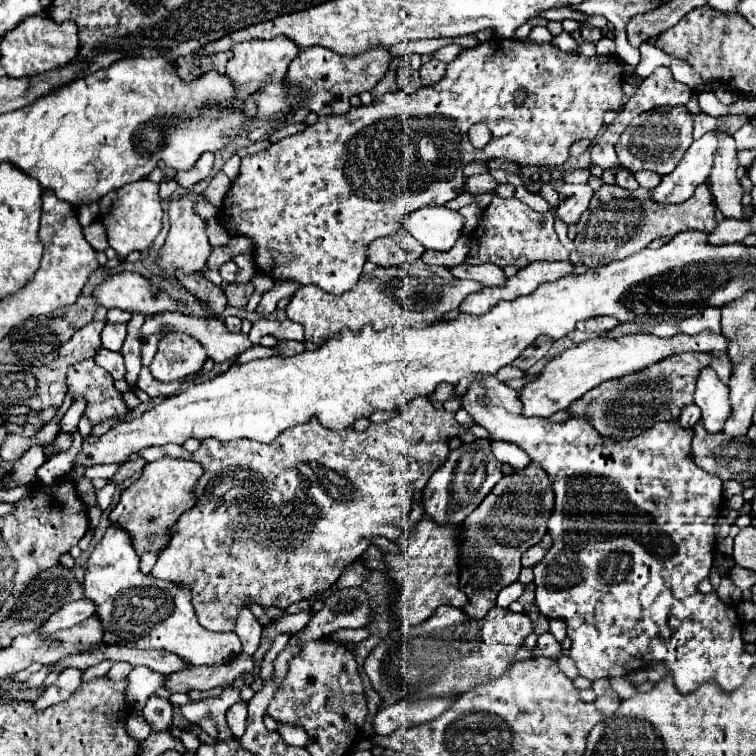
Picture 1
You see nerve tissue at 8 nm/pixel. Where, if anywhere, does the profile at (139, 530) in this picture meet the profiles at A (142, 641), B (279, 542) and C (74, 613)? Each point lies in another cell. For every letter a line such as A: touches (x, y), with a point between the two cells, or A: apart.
A: touches (129, 537)
B: touches (194, 490)
C: apart

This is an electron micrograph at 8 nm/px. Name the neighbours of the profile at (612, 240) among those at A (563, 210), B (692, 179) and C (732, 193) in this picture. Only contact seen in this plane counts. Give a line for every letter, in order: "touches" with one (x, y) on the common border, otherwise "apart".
A: touches (587, 207)
B: touches (675, 203)
C: touches (711, 195)

